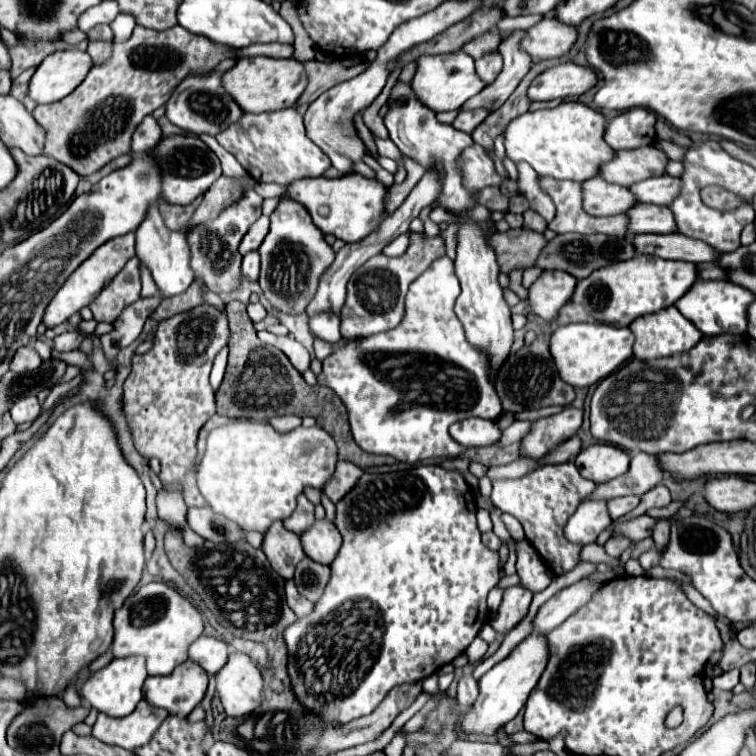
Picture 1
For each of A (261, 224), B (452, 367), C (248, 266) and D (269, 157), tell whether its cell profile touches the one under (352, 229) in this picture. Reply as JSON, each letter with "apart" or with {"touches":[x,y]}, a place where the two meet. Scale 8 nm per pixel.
{"A":"apart","B":"apart","C":"apart","D":{"touches":[305,178]}}

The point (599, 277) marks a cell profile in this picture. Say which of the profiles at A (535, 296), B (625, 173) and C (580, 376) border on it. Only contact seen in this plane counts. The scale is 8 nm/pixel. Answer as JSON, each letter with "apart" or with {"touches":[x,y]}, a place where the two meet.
{"A":{"touches":[567,302]},"B":"apart","C":{"touches":[592,322]}}

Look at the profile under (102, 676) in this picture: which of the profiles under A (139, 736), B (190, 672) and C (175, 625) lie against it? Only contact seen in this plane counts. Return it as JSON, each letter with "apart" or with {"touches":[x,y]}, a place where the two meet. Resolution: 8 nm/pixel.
{"A":{"touches":[121,716]},"B":{"touches":[142,687]},"C":{"touches":[136,655]}}

